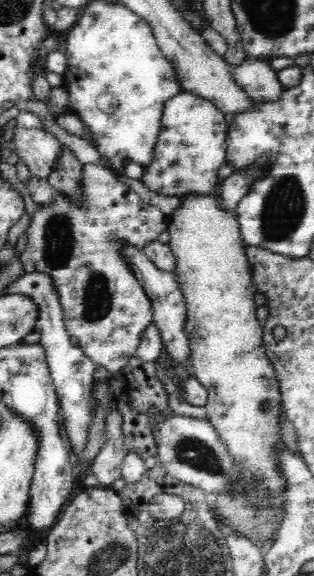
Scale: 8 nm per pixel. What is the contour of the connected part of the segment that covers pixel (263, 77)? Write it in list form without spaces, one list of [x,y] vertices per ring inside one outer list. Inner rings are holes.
[[[245,61],[242,65],[238,67],[231,68],[230,73],[233,76],[233,80],[237,82],[239,87],[243,88],[243,91],[249,95],[249,97],[254,97],[261,100],[274,100],[278,97],[279,94],[285,89],[283,84],[279,82],[279,78],[277,78],[277,72],[272,69],[266,61],[254,61],[249,62]]]

